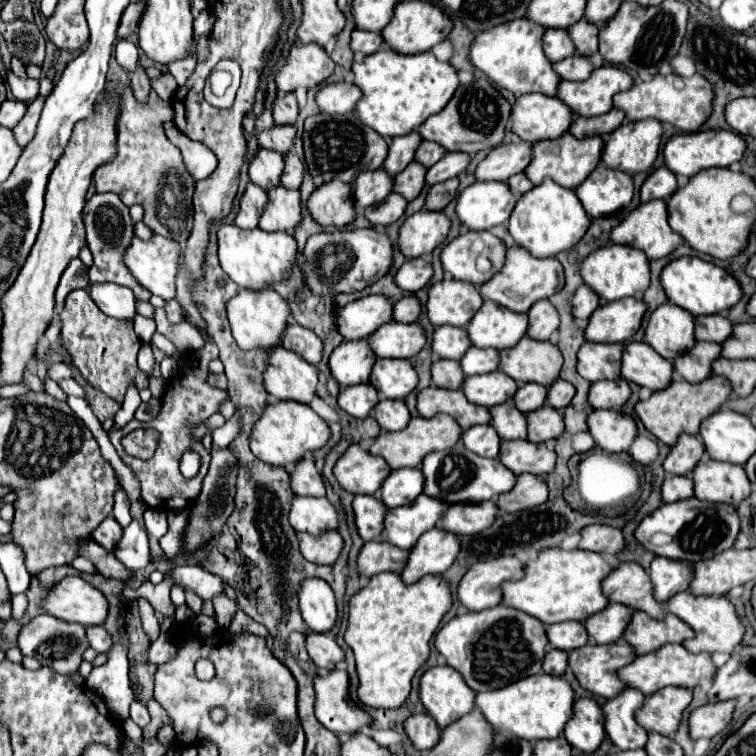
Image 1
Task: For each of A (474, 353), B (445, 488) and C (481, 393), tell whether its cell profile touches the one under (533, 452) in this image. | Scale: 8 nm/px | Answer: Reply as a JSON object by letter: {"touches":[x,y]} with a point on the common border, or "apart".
{"A":"apart","B":{"touches":[507,467]},"C":"apart"}

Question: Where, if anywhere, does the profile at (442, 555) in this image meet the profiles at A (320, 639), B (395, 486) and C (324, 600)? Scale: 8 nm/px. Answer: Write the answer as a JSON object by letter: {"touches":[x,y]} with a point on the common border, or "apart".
{"A":"apart","B":"apart","C":"apart"}

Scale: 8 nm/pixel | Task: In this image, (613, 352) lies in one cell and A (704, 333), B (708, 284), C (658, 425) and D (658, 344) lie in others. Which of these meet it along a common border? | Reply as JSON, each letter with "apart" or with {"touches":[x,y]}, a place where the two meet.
{"A":"apart","B":"apart","C":"apart","D":"apart"}

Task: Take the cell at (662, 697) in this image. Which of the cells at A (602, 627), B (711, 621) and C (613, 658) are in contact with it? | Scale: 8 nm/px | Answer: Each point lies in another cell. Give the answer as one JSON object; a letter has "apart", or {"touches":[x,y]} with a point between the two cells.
{"A":"apart","B":"apart","C":"apart"}

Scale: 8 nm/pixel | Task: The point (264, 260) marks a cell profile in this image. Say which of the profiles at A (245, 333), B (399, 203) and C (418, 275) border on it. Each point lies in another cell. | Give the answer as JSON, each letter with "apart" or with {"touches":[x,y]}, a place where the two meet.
{"A":{"touches":[256,289]},"B":"apart","C":"apart"}

